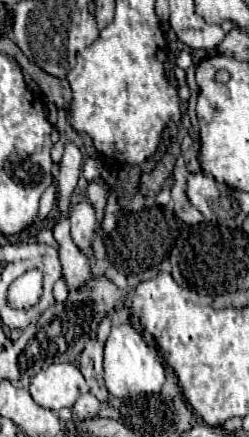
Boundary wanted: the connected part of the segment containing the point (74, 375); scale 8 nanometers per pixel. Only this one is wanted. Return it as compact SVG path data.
M51 364L37 372L31 382L33 400L53 412L63 406L71 408L73 402L87 390L89 388L75 364Z

